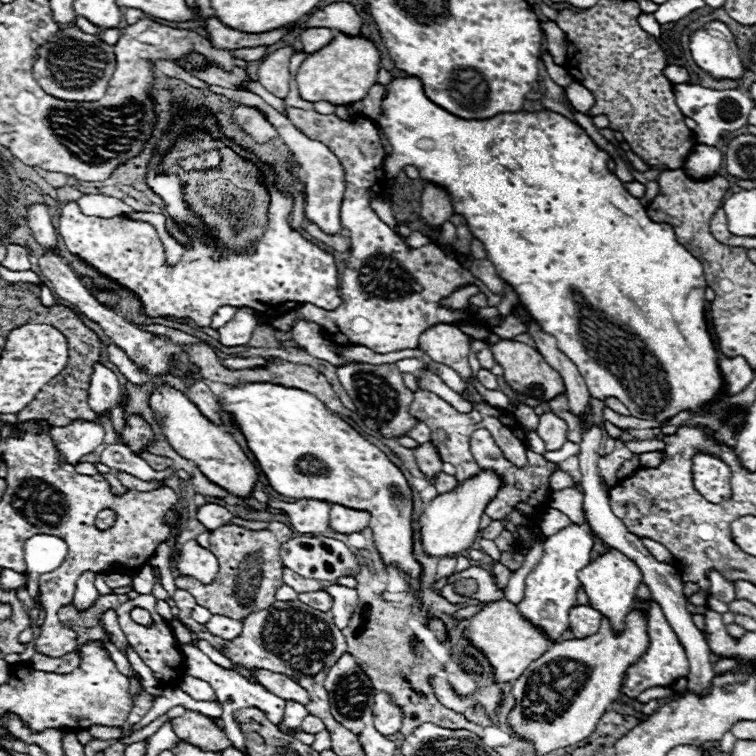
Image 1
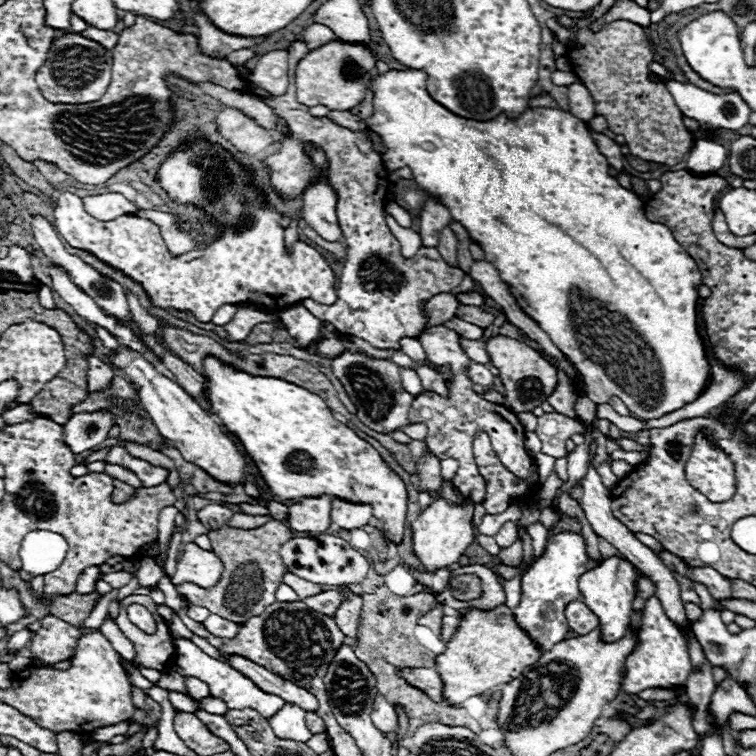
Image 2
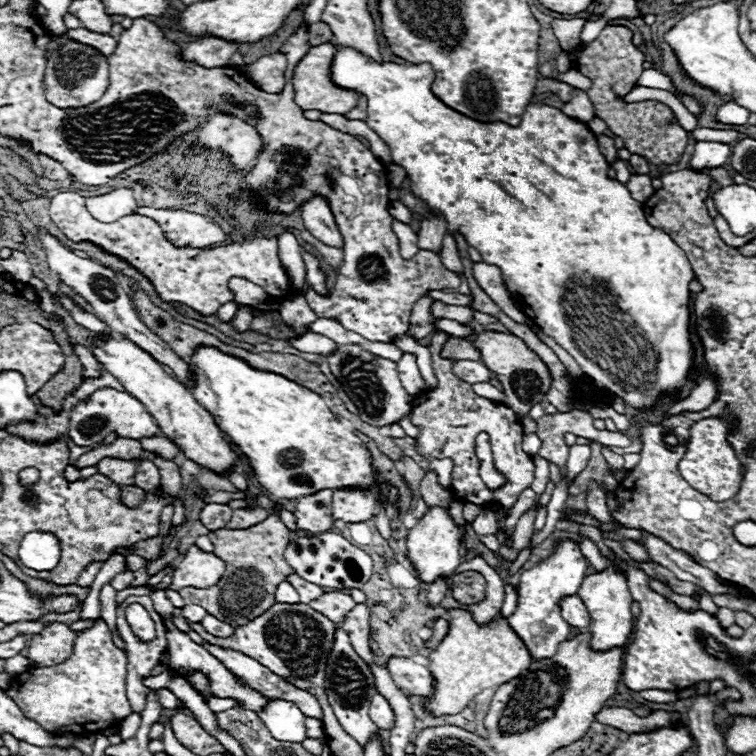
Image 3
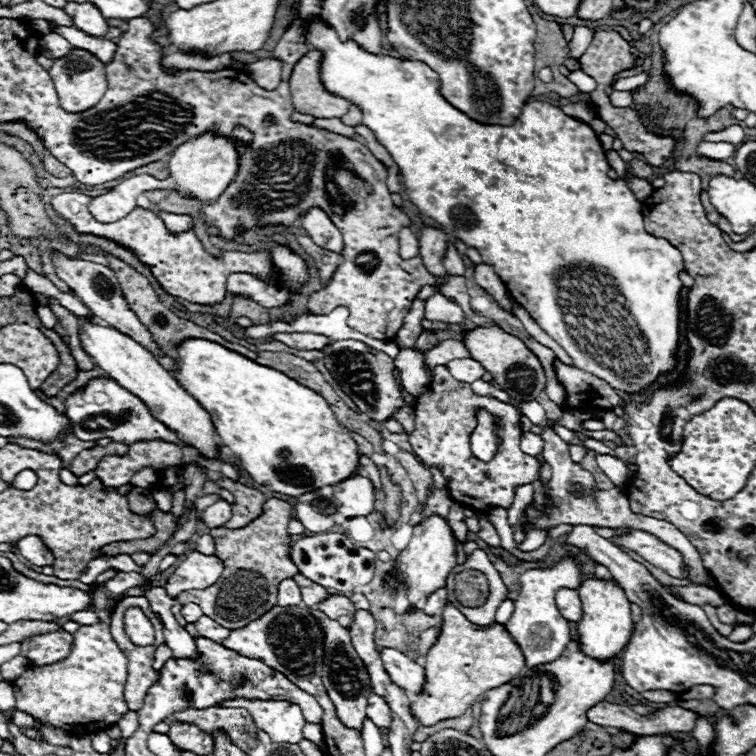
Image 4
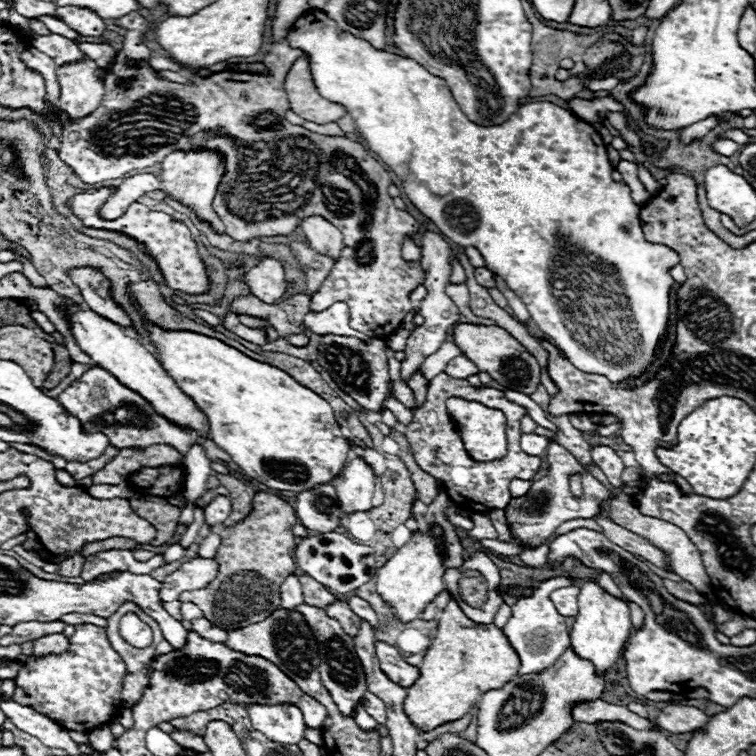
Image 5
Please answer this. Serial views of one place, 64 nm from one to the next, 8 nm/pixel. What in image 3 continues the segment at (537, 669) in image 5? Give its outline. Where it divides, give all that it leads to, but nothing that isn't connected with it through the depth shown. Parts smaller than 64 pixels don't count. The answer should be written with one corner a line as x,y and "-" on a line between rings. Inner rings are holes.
562,540
550,558
520,574
518,604
516,604
516,612
508,618
508,624
528,648
532,662
542,658
552,658
558,646
564,640
568,640
570,624
560,616
560,598
578,592
586,576
586,570
588,570
588,562
584,560
578,544
572,540

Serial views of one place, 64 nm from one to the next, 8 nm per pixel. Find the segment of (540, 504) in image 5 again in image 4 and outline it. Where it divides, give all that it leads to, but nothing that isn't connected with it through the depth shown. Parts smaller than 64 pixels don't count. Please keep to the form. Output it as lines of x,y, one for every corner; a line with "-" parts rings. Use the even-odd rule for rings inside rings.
544,428
542,432
542,438
544,438
544,450
542,450
542,458
550,464
552,468
552,478
544,482
544,494
548,500
554,502
554,506
546,506
546,512
540,514
534,504
530,504
526,510
524,510
524,520
530,528
536,528
536,530
552,530
554,526
558,524
588,524
588,526
604,526
604,528
626,528
626,530
644,530
644,532
650,532
654,534
658,540
662,540
664,544
668,544
670,548
678,550
682,556
684,556
684,564
686,564
686,570
688,570
688,580
692,584
700,584
700,586
708,586
708,574
702,566
702,558
700,558
700,552
690,544
690,540
686,536
682,536
682,532
670,524
670,522
664,522
664,520
656,520
656,518
648,518
648,516
640,516
640,514
634,514
630,510
630,502
628,502
628,496
620,490
620,488
612,488
612,490
598,490
596,488
596,480
590,472
586,472
580,464
572,462
570,458
570,452
568,452
568,444
556,436
550,428
-
580,482
584,486
584,496
576,498
574,492
572,492
572,484

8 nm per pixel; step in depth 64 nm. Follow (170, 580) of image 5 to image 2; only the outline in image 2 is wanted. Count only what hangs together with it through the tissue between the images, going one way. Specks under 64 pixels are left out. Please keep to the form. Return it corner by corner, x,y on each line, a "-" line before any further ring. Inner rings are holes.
190,542
184,546
184,552
178,560
172,584
178,586
184,582
192,582
200,588
210,588
220,580
222,572
224,564
214,552
202,550
194,542

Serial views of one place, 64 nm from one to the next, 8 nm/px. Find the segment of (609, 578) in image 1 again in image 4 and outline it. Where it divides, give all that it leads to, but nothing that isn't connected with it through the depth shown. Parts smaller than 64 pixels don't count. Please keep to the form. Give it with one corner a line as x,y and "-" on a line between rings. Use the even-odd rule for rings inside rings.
584,580
578,588
580,602
582,602
582,620
576,624
576,634
580,642
580,650
586,656
592,656
600,662
606,662
622,652
622,648
628,644
630,634
634,630
634,622
630,616
630,602
624,596
622,588
616,582
604,582
604,580

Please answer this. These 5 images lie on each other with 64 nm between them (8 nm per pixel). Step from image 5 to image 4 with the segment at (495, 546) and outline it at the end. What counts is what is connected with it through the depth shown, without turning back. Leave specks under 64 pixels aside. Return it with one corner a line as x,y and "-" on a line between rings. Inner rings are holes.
534,530
534,532
528,534
528,538
526,538
524,542
520,542
520,544
516,544
516,546
518,546
518,550
522,550
522,552
530,552
530,550
540,548
540,546
544,544
544,540
546,540
546,532

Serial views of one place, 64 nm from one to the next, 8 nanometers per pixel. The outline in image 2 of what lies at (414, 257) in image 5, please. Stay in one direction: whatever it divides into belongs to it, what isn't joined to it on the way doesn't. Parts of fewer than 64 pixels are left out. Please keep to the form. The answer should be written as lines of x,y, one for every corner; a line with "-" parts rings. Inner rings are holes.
386,214
386,222
388,222
392,234
398,238
398,242
402,246
402,256
404,258
412,258
422,246
422,240
420,240
418,232
414,232
412,228
402,228
390,214

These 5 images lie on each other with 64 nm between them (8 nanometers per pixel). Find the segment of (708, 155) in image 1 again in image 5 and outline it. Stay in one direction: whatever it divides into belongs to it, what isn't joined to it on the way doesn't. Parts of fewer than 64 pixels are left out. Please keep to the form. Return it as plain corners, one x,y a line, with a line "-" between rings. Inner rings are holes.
720,140
720,142
714,144
714,148
716,148
716,152
720,152
720,154
724,154
724,156
732,156
732,154
738,152
742,146
736,144
736,142
732,142
732,140

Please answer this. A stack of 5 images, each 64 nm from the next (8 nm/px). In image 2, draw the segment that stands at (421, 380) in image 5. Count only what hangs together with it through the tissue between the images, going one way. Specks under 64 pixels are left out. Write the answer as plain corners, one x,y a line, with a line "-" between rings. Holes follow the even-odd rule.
400,368
400,380
402,380
402,386
414,396
424,390
422,382
420,382
420,376
416,374
414,368

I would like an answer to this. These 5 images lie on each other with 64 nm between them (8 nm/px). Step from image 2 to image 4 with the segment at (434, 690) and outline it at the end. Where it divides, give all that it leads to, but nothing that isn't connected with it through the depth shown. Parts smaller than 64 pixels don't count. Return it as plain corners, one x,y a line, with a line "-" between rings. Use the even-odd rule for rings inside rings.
384,648
380,652
380,658
384,662
386,672
390,672
392,680
400,688
406,688
408,694
418,694
422,690
424,668
420,664
416,664
412,658
404,656
402,652
392,650
392,648

